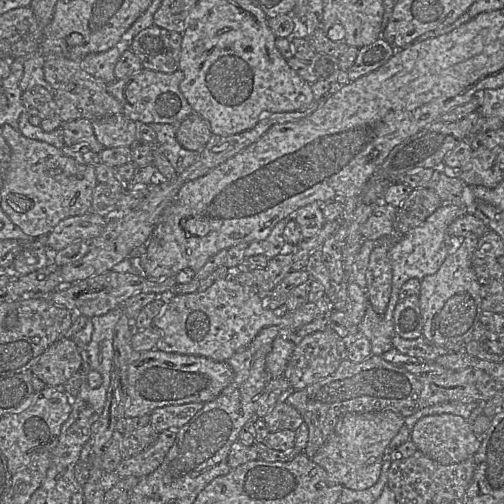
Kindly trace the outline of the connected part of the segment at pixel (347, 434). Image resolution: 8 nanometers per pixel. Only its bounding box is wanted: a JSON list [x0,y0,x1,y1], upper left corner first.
[311,411,404,490]

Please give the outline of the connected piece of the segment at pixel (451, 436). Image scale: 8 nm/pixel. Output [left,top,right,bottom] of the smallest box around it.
[410,414,481,464]

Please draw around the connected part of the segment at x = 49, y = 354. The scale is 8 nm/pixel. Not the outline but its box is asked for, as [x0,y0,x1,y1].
[31,339,81,387]

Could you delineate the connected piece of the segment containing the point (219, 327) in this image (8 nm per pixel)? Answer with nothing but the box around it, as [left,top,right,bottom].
[152,277,332,362]

